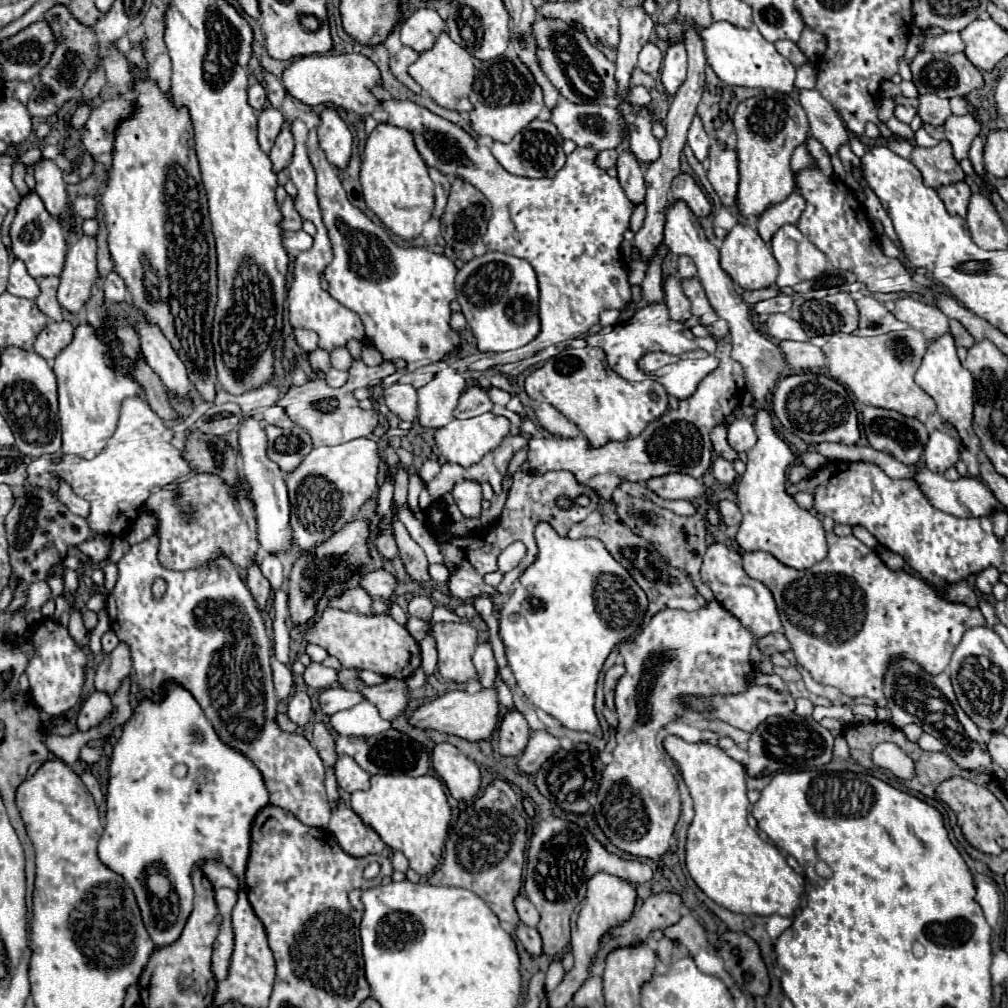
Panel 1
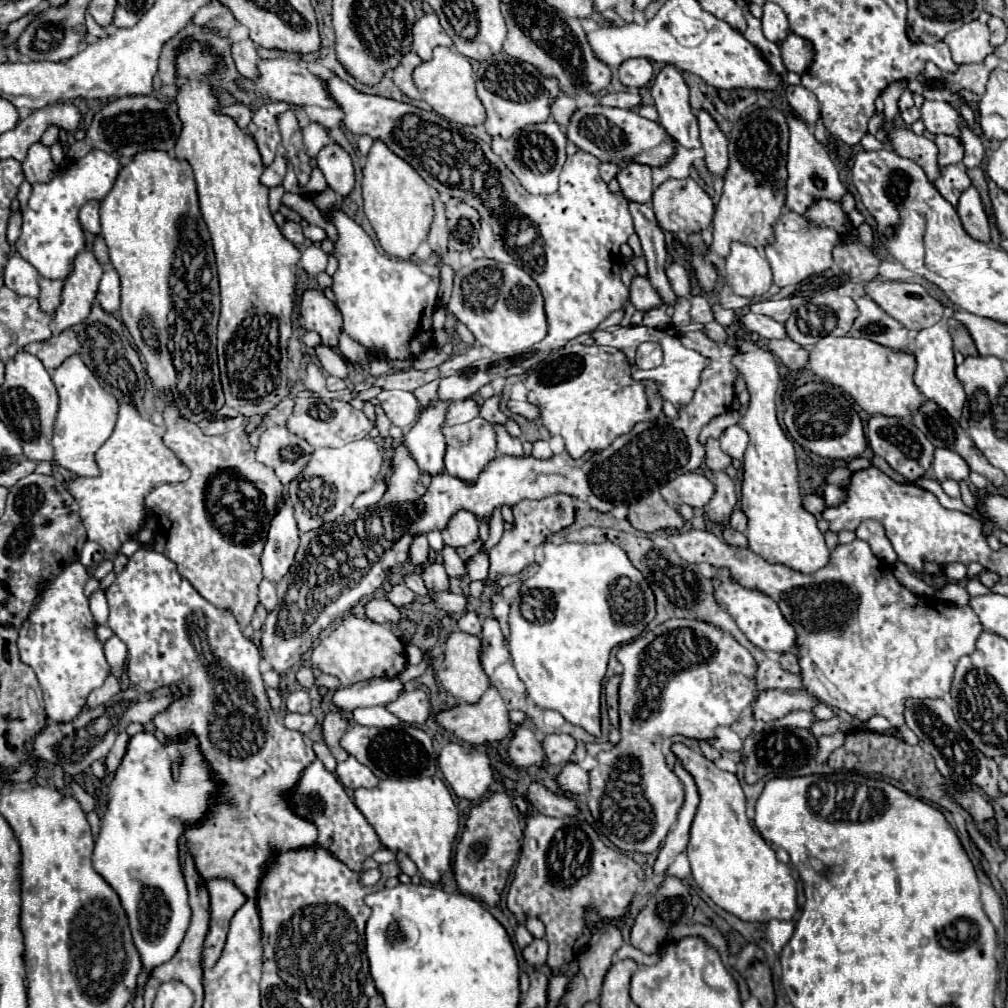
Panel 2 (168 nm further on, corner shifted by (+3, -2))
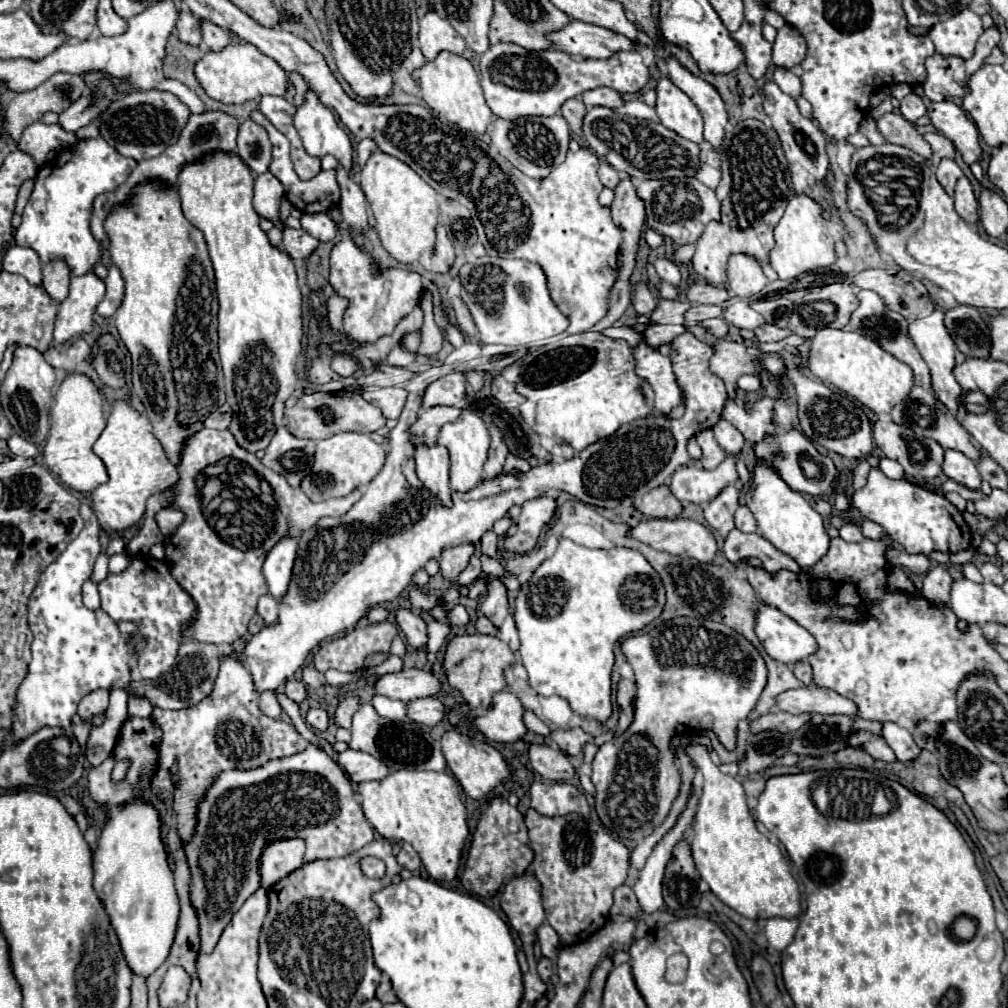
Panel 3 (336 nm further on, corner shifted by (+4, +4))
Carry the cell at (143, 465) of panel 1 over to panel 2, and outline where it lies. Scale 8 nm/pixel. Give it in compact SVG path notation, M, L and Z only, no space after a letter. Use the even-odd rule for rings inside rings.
M131 404L119 406L119 416L113 434L107 438L107 442L97 450L97 466L101 474L97 478L75 478L67 490L73 494L73 498L79 504L81 522L87 530L87 536L91 542L97 542L109 556L117 554L121 544L125 540L131 540L143 526L143 514L145 514L145 496L157 486L157 484L177 484L185 482L189 478L189 470L175 458L175 454L163 444L163 426L155 426L151 420L143 418Z

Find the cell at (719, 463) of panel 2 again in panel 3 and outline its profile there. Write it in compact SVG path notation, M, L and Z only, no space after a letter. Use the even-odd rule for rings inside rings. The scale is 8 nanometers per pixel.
M710 428L698 432L696 440L698 440L700 448L702 448L702 464L704 464L706 470L714 470L720 462L726 460L726 452L718 446L718 442L716 442Z

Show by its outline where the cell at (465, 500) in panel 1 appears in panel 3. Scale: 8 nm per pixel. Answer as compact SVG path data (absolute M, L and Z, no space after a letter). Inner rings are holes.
M464 542L464 544L442 550L442 554L440 554L440 570L442 570L444 580L456 580L458 574L466 568L466 564L468 564L470 556L474 554L474 550L476 548L470 542Z

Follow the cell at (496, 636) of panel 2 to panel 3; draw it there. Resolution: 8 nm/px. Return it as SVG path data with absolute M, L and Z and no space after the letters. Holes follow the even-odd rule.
M492 580L488 584L488 594L480 602L480 612L500 630L504 624L504 618L510 614L508 612L508 600L506 600L506 588L502 582Z

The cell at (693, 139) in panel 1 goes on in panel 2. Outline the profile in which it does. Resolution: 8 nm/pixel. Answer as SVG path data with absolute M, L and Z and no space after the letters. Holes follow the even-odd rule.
M665 66L653 80L651 94L655 100L655 108L659 112L659 124L669 132L669 136L673 136L677 140L677 144L681 144L685 148L701 148L697 116L693 114L693 110L689 106L689 88L687 88L681 72L675 66Z

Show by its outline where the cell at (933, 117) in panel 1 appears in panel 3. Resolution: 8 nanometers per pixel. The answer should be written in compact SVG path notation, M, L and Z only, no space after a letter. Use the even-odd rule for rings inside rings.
M950 100L930 102L928 116L930 116L932 126L940 134L944 134L948 140L954 142L956 150L962 154L966 164L980 160L982 148L980 148L980 140L978 140L978 130L968 120L966 112L958 104L954 104Z

